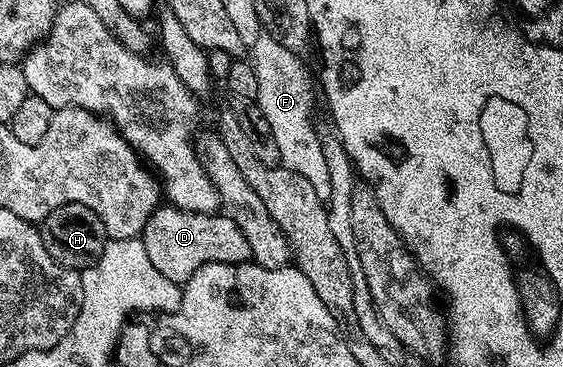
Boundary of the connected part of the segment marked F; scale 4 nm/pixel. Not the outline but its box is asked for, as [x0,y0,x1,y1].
[251,34,331,201]

